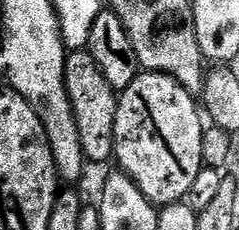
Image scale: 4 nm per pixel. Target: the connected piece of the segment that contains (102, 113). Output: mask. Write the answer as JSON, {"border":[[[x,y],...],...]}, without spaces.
{"border":[[[77,49],[65,56],[64,78],[78,127],[78,139],[82,139],[85,158],[89,162],[111,162],[116,152],[114,123],[116,122],[117,90],[112,89],[110,83],[106,83],[106,75],[102,75],[98,63],[94,61],[87,49]]]}

